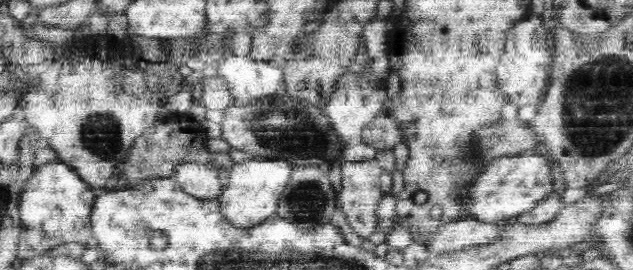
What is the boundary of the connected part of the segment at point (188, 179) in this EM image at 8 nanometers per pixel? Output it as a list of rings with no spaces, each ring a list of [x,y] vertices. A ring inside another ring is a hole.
[[[188,162],[176,167],[172,178],[187,194],[204,202],[212,202],[223,193],[219,170],[213,165]]]

